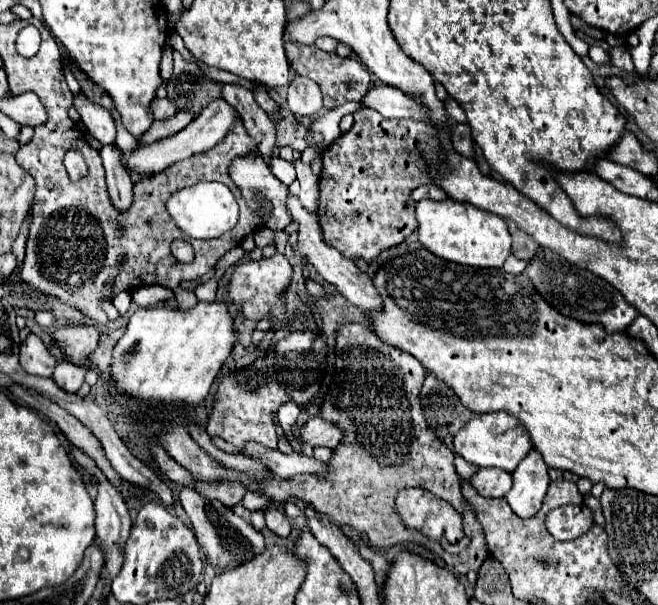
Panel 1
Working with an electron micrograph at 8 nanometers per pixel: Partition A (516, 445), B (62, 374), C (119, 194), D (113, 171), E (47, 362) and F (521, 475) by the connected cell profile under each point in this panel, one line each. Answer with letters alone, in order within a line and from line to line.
A
B
C D
E
F

